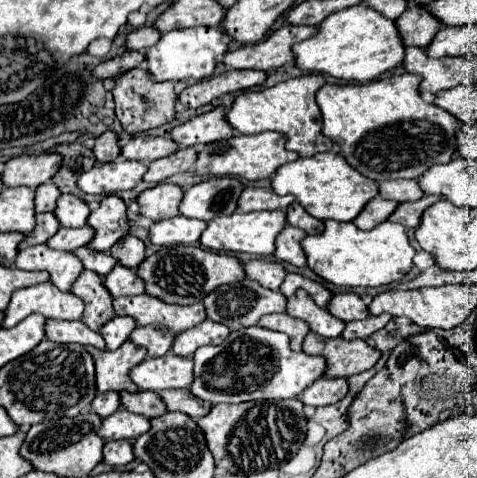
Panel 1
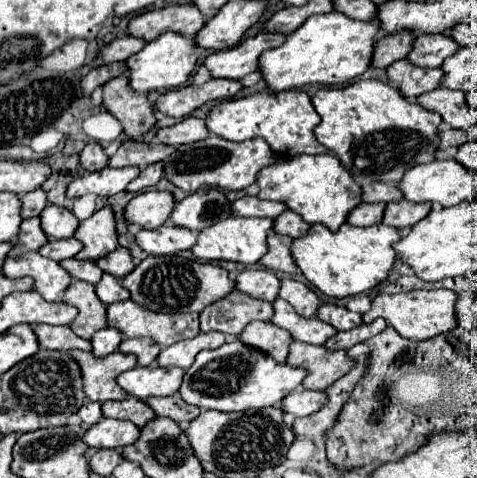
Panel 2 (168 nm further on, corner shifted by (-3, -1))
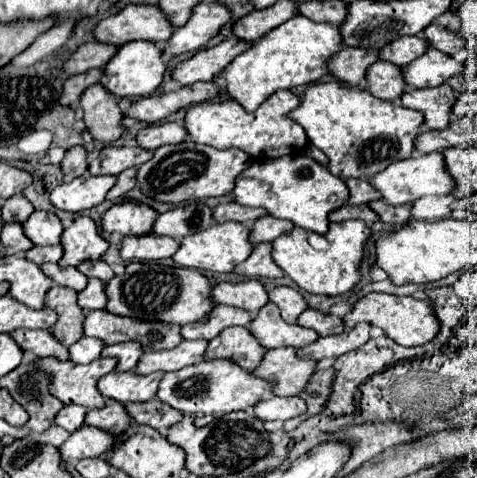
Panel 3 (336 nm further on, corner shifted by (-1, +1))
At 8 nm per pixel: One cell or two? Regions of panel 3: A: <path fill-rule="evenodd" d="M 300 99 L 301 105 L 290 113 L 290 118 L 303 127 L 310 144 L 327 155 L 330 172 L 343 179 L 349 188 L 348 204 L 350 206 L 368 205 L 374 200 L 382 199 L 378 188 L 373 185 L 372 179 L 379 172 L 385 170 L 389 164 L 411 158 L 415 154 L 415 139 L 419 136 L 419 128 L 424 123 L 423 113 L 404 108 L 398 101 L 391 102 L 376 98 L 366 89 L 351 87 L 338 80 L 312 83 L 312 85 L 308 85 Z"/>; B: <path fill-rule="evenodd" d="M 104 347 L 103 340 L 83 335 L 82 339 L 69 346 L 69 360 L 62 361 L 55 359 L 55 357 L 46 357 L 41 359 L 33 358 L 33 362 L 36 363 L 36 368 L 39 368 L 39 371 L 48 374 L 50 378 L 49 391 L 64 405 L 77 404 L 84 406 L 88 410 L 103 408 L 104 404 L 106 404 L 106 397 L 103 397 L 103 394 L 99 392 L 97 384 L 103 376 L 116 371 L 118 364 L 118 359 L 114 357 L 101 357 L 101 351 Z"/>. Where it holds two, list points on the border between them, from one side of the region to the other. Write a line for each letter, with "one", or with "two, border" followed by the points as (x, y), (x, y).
A: two, border (344, 181), (349, 177), (359, 177), (371, 181)
B: two, border (100, 357), (87, 363), (76, 363), (69, 359)

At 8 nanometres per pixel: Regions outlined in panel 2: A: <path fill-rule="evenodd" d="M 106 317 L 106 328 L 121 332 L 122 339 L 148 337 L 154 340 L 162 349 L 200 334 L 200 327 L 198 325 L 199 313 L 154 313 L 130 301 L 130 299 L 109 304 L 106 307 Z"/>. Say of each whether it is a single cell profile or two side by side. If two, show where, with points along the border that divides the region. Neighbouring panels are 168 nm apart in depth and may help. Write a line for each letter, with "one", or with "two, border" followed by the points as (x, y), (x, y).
A: one

